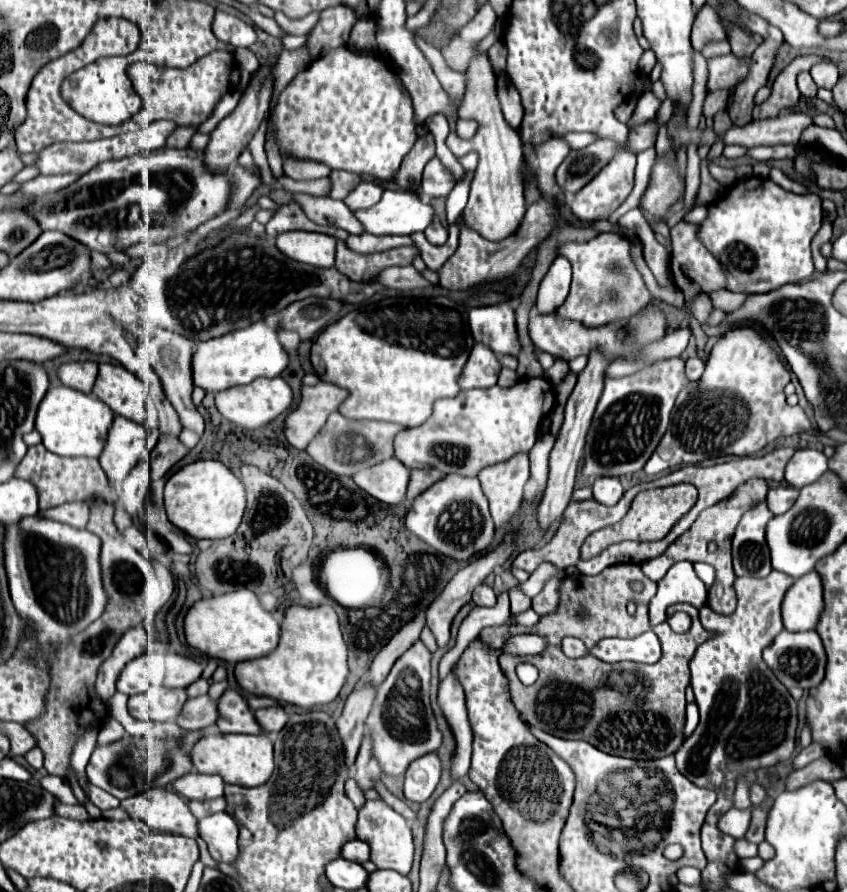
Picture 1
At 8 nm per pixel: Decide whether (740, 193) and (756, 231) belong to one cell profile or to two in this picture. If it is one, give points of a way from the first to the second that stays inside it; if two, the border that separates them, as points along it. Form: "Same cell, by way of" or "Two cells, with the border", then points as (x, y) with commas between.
Same cell, by way of (754, 230)

